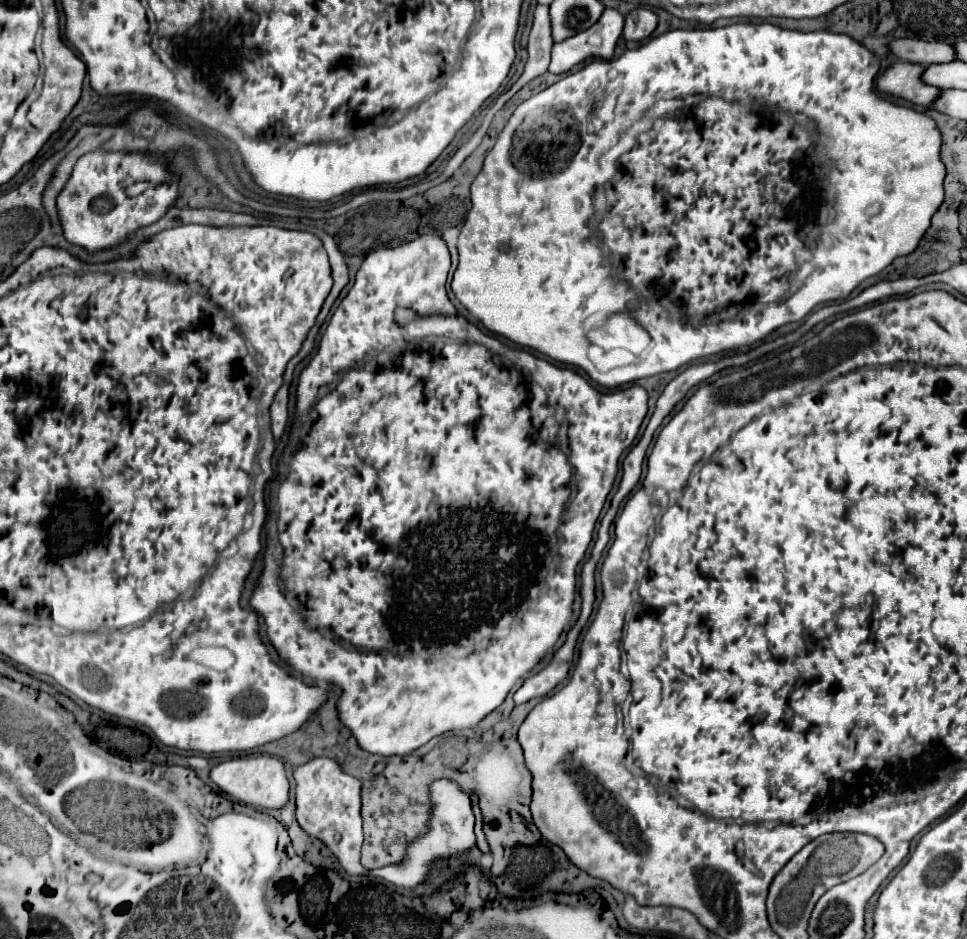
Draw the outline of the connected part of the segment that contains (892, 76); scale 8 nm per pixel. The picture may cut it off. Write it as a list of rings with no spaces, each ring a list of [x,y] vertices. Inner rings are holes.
[[[896,60],[878,76],[876,86],[882,94],[904,98],[904,100],[908,100],[912,104],[920,104],[920,106],[930,106],[938,98],[940,90],[924,84],[920,80],[922,72],[924,72],[924,68],[920,64]]]

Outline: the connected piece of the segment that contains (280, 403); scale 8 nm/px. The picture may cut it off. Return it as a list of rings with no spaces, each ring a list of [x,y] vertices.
[[[286,378],[284,384],[280,386],[280,390],[276,392],[272,404],[270,404],[270,426],[272,426],[272,434],[274,434],[276,440],[281,438],[282,434],[285,433],[290,419],[288,410],[288,386],[290,386],[290,380]]]

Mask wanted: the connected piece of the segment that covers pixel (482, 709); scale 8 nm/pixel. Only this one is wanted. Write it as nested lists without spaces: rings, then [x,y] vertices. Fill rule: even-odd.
[[[424,234],[424,236],[418,236],[418,238],[414,238],[414,240],[412,240],[412,242],[406,242],[406,244],[400,244],[400,246],[396,246],[396,248],[378,248],[378,250],[372,250],[372,252],[370,252],[370,254],[368,254],[368,256],[366,256],[366,258],[364,258],[364,262],[362,262],[362,266],[360,266],[360,270],[358,270],[358,274],[356,274],[356,282],[354,282],[354,286],[352,286],[352,288],[350,288],[350,292],[348,292],[348,294],[346,294],[346,296],[344,296],[344,298],[342,298],[342,302],[340,302],[340,306],[338,306],[338,308],[336,308],[336,312],[334,312],[334,314],[332,314],[332,318],[330,318],[330,324],[328,324],[328,328],[326,328],[326,332],[324,332],[324,336],[322,336],[322,340],[320,340],[320,346],[318,346],[318,352],[316,352],[316,354],[314,354],[314,356],[312,356],[312,358],[310,358],[310,362],[308,362],[308,366],[306,366],[306,368],[304,368],[304,370],[302,370],[302,374],[300,374],[300,378],[298,378],[298,384],[296,384],[296,400],[310,400],[310,406],[312,406],[312,410],[310,410],[310,412],[308,412],[308,415],[307,415],[307,416],[306,416],[306,419],[305,419],[305,418],[304,418],[304,419],[303,419],[303,420],[296,420],[296,419],[295,419],[295,413],[294,413],[294,415],[293,415],[293,419],[292,419],[292,423],[291,423],[291,431],[290,431],[290,434],[289,434],[289,439],[288,439],[288,443],[287,443],[287,446],[286,446],[286,448],[287,448],[287,447],[288,447],[288,446],[291,446],[291,440],[293,440],[293,439],[295,439],[295,440],[298,440],[298,441],[299,441],[299,442],[298,442],[298,449],[297,449],[297,450],[296,450],[296,451],[295,451],[295,452],[293,452],[293,453],[292,453],[292,455],[291,455],[291,456],[290,456],[290,457],[287,457],[287,460],[286,460],[286,461],[289,461],[289,462],[288,462],[288,474],[286,474],[286,478],[284,478],[284,482],[282,482],[282,484],[280,484],[280,490],[278,490],[278,506],[280,506],[280,510],[278,510],[278,528],[280,528],[280,544],[282,544],[282,548],[284,548],[284,552],[282,552],[282,582],[284,582],[284,588],[286,588],[286,590],[288,590],[288,592],[290,592],[290,594],[294,594],[294,596],[296,596],[296,600],[298,600],[298,606],[300,606],[300,614],[304,614],[304,618],[306,618],[306,622],[304,622],[304,620],[302,620],[302,618],[300,618],[300,614],[298,614],[298,612],[294,612],[294,608],[292,608],[292,606],[290,606],[290,604],[288,604],[288,602],[286,602],[286,600],[284,600],[284,594],[282,594],[282,588],[280,588],[280,562],[278,562],[278,560],[276,560],[276,556],[268,556],[268,558],[266,558],[266,556],[264,556],[264,568],[262,568],[262,572],[260,572],[260,576],[258,576],[258,582],[256,582],[256,588],[254,588],[254,592],[252,592],[252,596],[250,596],[250,606],[252,606],[252,610],[254,610],[254,612],[258,612],[258,614],[260,614],[260,616],[262,616],[262,618],[264,618],[264,622],[266,622],[266,636],[268,636],[268,640],[270,640],[270,642],[272,642],[272,646],[274,646],[274,650],[276,650],[276,652],[278,652],[278,656],[280,656],[280,660],[282,660],[282,662],[284,662],[284,664],[288,664],[288,666],[290,666],[290,668],[294,668],[294,670],[298,670],[298,672],[300,672],[300,674],[304,674],[304,676],[306,676],[306,677],[307,677],[307,678],[309,678],[309,679],[311,679],[311,680],[312,680],[312,681],[314,681],[314,682],[316,682],[316,683],[318,683],[318,684],[320,684],[320,683],[328,683],[328,684],[334,684],[334,686],[338,686],[338,688],[340,688],[340,698],[338,698],[338,700],[336,700],[336,710],[338,710],[338,718],[340,718],[340,722],[342,722],[342,724],[344,724],[344,726],[346,726],[346,728],[348,728],[348,730],[350,730],[350,732],[352,732],[352,736],[354,736],[354,738],[356,738],[356,742],[358,742],[358,746],[360,746],[360,748],[362,748],[362,750],[366,750],[366,752],[370,752],[370,754],[380,754],[380,756],[396,756],[396,754],[398,754],[398,756],[404,756],[404,754],[410,754],[410,752],[414,752],[414,750],[416,750],[416,748],[420,748],[420,746],[422,746],[422,744],[426,744],[426,742],[428,742],[428,740],[432,740],[432,738],[434,738],[434,736],[440,736],[440,734],[444,734],[444,732],[450,732],[450,730],[454,730],[454,728],[476,728],[476,726],[478,726],[478,722],[480,722],[480,720],[482,720],[482,718],[486,718],[486,716],[488,716],[488,714],[490,714],[490,712],[492,712],[492,710],[496,710],[496,708],[498,708],[498,706],[500,706],[500,704],[502,704],[502,702],[504,702],[504,698],[506,698],[506,694],[508,694],[508,692],[510,692],[510,688],[512,688],[512,686],[514,686],[514,684],[516,684],[516,682],[518,682],[518,678],[522,678],[522,674],[528,674],[528,672],[530,672],[530,670],[532,670],[532,668],[534,668],[534,666],[536,666],[536,664],[538,664],[538,662],[540,662],[540,660],[542,660],[542,658],[544,658],[544,656],[546,656],[546,654],[548,654],[548,650],[550,650],[550,648],[552,648],[552,646],[554,646],[554,644],[556,644],[556,640],[558,640],[558,638],[560,638],[560,634],[562,634],[562,630],[564,630],[564,628],[566,628],[566,626],[568,626],[568,622],[570,622],[570,618],[572,618],[572,604],[574,604],[574,598],[576,598],[576,568],[578,568],[578,564],[580,564],[580,562],[582,562],[582,560],[584,560],[584,556],[586,556],[586,550],[588,550],[588,544],[590,544],[590,542],[592,542],[592,532],[594,532],[594,526],[596,526],[596,520],[598,520],[598,516],[600,516],[600,512],[602,512],[602,506],[604,506],[604,502],[606,502],[606,496],[608,496],[608,492],[610,492],[610,490],[612,490],[612,484],[614,484],[614,478],[616,478],[616,470],[618,470],[618,456],[620,456],[620,454],[622,454],[622,452],[624,452],[624,450],[626,450],[626,448],[628,448],[628,446],[630,446],[630,444],[632,444],[632,442],[634,442],[634,438],[636,438],[636,434],[638,434],[638,430],[640,430],[640,426],[642,426],[642,422],[644,422],[644,418],[646,418],[646,414],[648,414],[648,394],[646,394],[646,390],[644,390],[644,388],[642,388],[642,386],[638,386],[638,384],[634,384],[634,386],[630,386],[630,388],[624,388],[624,389],[617,389],[617,390],[613,390],[613,391],[611,391],[611,392],[610,392],[610,391],[604,391],[604,392],[600,392],[600,391],[599,391],[599,390],[596,390],[596,388],[592,388],[592,386],[590,386],[590,384],[588,384],[588,382],[586,382],[586,380],[584,380],[584,378],[582,378],[582,376],[580,376],[580,374],[578,374],[578,373],[576,373],[576,372],[574,372],[574,370],[568,370],[568,368],[558,368],[558,366],[556,366],[556,365],[554,365],[554,364],[552,364],[552,363],[550,363],[550,362],[548,362],[548,361],[547,361],[547,360],[545,360],[545,359],[542,359],[542,358],[538,358],[538,357],[536,357],[536,356],[534,356],[534,355],[533,355],[533,354],[532,354],[532,353],[530,353],[530,352],[527,352],[527,351],[526,351],[526,350],[521,350],[521,349],[520,349],[520,348],[518,348],[518,347],[514,347],[514,348],[513,348],[513,350],[508,350],[508,346],[506,346],[506,344],[502,344],[502,342],[500,342],[500,340],[499,340],[499,339],[498,339],[498,338],[494,338],[494,336],[488,336],[488,334],[484,334],[484,332],[482,332],[482,330],[480,330],[480,328],[476,328],[476,326],[475,326],[475,325],[473,325],[473,324],[472,324],[472,323],[470,323],[470,322],[469,322],[469,321],[468,321],[468,320],[466,320],[466,319],[465,319],[465,318],[464,318],[464,317],[462,317],[462,316],[461,316],[461,315],[459,315],[459,314],[458,314],[458,312],[457,312],[457,310],[456,310],[456,308],[455,308],[455,307],[454,307],[454,304],[452,304],[452,302],[451,302],[451,301],[450,301],[450,298],[448,298],[448,294],[446,294],[446,276],[448,276],[448,270],[450,270],[450,252],[448,252],[448,246],[446,246],[446,242],[444,242],[444,240],[442,240],[442,238],[440,238],[440,236],[434,236],[434,234]],[[442,336],[444,336],[444,337],[446,337],[446,339],[447,339],[447,340],[449,340],[449,341],[450,341],[450,340],[460,340],[460,342],[448,342],[448,344],[444,344],[444,342],[435,342],[435,340],[436,340],[436,339],[439,339],[439,338],[440,338],[440,337],[441,337],[441,338],[442,338]],[[502,348],[506,348],[506,350],[507,350],[507,353],[506,353],[506,358],[507,358],[507,359],[511,359],[511,361],[512,361],[512,363],[515,363],[515,364],[508,364],[508,362],[506,362],[506,360],[504,360],[504,358],[502,358],[502,356],[500,356],[500,355],[503,355],[503,353],[504,353],[504,352],[503,352],[503,349],[502,349]],[[572,470],[574,470],[574,474],[576,474],[576,488],[578,488],[578,492],[576,492],[576,496],[574,496],[574,500],[572,500],[572,502],[570,502],[570,504],[568,504],[568,496],[570,496],[570,494],[572,494],[572,488],[570,488],[570,478],[572,478]],[[558,531],[559,531],[559,532],[562,532],[562,533],[563,533],[563,535],[564,535],[564,538],[565,538],[565,541],[564,541],[564,544],[562,544],[562,548],[560,548],[560,540],[558,540],[558,534],[556,534],[556,532],[558,532]],[[556,548],[558,548],[558,553],[559,553],[559,555],[560,555],[560,556],[561,556],[561,558],[562,558],[562,559],[561,559],[561,561],[560,561],[560,565],[559,565],[559,566],[558,566],[558,568],[557,568],[557,569],[556,569],[556,571],[555,571],[555,572],[553,572],[553,573],[550,573],[550,574],[548,574],[548,570],[550,570],[550,572],[552,572],[552,568],[556,568]],[[532,592],[540,592],[540,594],[539,594],[539,600],[538,600],[538,601],[526,601],[526,602],[524,602],[524,600],[528,600],[528,596],[532,596]],[[406,604],[426,604],[426,606],[428,606],[428,604],[430,604],[430,618],[418,618],[418,616],[416,616],[416,612],[410,612],[410,610],[408,610],[408,616],[402,616],[402,612],[404,612],[404,608],[406,608]],[[520,604],[525,604],[525,605],[527,605],[527,607],[528,607],[528,609],[527,609],[527,612],[525,612],[525,613],[524,613],[524,615],[523,615],[523,616],[522,616],[522,617],[521,617],[521,620],[520,620],[520,621],[521,621],[521,624],[511,624],[511,623],[510,623],[510,620],[511,620],[511,619],[513,619],[513,618],[518,618],[518,613],[519,613],[519,612],[520,612]],[[394,622],[396,622],[396,632],[398,632],[398,634],[400,634],[400,638],[394,638]],[[316,628],[318,628],[318,630],[324,630],[324,632],[328,632],[328,634],[330,634],[330,636],[336,636],[336,638],[342,638],[342,640],[346,640],[346,642],[348,642],[348,644],[350,644],[350,645],[351,645],[351,646],[352,646],[352,648],[350,648],[350,650],[348,650],[348,648],[342,648],[342,646],[338,646],[338,644],[334,644],[334,642],[330,642],[330,640],[328,640],[328,638],[324,638],[324,636],[322,636],[322,634],[320,634],[320,632],[316,632]],[[384,648],[388,648],[388,652],[396,652],[396,654],[400,654],[400,656],[394,656],[394,654],[376,654],[376,652],[378,652],[378,651],[381,651],[381,650],[384,650]]]

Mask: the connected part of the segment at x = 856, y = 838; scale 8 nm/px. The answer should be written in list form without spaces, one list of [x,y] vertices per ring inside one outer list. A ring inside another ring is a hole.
[[[834,832],[822,834],[820,838],[806,844],[772,880],[768,896],[808,896],[808,912],[812,912],[818,898],[830,890],[832,886],[846,882],[864,870],[868,870],[880,856],[884,854],[884,846],[880,840],[868,834],[856,832]]]

